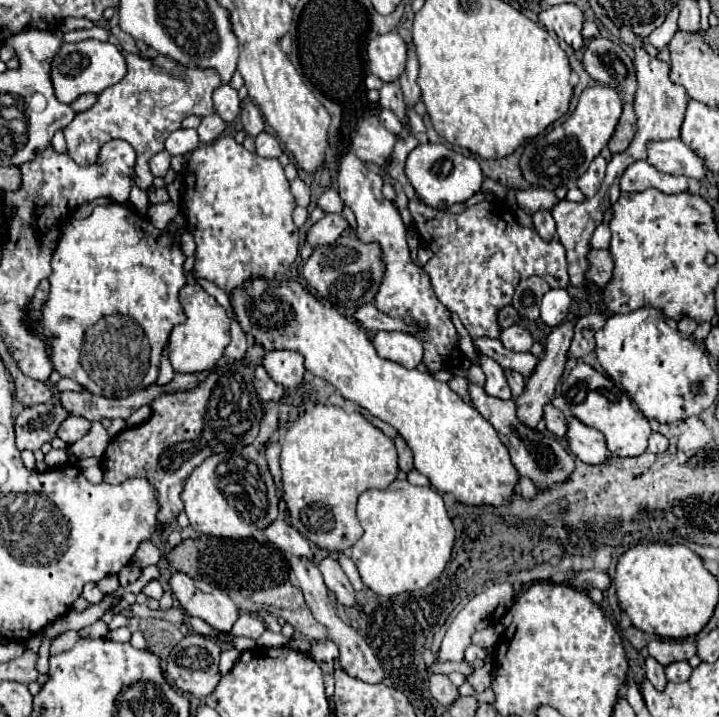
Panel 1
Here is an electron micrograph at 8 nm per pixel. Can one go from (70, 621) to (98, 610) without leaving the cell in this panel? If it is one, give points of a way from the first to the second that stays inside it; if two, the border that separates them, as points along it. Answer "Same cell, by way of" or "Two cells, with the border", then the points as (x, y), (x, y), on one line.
Same cell, by way of (84, 620)

